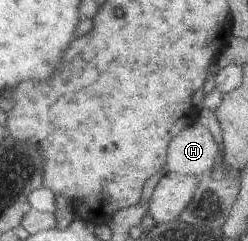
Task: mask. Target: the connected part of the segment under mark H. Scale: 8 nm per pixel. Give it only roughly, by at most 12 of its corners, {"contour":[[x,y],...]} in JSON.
{"contour":[[194,122],[168,144],[163,172],[200,178],[218,136]]}

